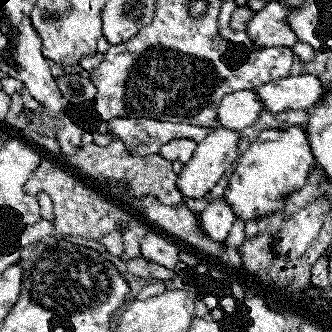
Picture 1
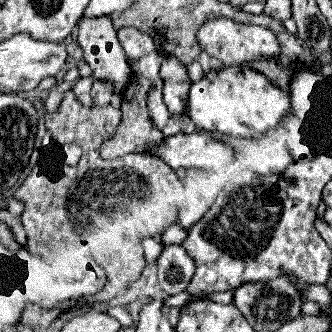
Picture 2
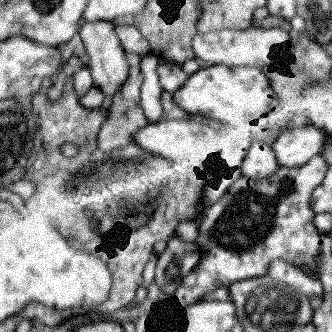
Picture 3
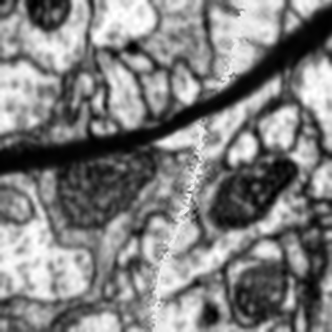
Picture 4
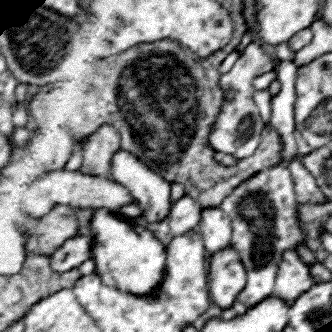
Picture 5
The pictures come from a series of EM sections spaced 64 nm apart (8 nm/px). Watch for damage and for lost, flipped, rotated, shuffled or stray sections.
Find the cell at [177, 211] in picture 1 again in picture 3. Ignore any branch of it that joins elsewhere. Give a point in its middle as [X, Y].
[125, 118]

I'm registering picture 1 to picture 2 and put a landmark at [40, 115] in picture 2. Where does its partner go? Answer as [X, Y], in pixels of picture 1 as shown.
[120, 275]

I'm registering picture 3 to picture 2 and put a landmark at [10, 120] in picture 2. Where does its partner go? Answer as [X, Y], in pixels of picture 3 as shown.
[11, 123]

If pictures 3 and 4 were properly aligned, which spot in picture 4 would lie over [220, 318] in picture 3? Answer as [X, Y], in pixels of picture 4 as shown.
[212, 302]

